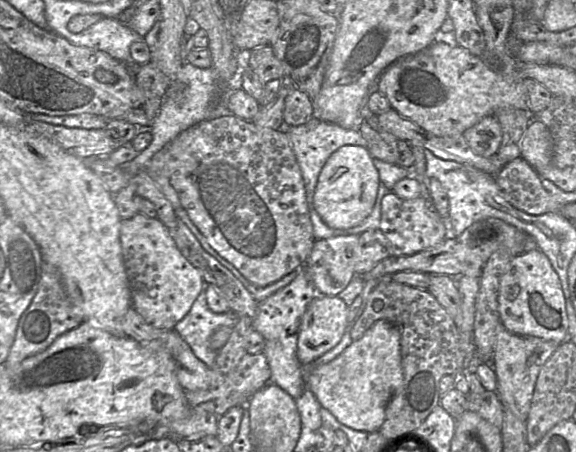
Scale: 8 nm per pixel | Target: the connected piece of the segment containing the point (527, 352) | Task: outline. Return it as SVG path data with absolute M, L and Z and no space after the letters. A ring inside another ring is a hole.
M502 326L502 328L497 333L495 341L495 351L492 359L492 367L497 376L496 392L498 393L502 404L516 405L517 410L519 411L520 419L525 421L527 420L538 374L542 366L558 348L559 345L560 344L554 341L543 340L538 337L520 336L513 334L505 329L504 326Z

